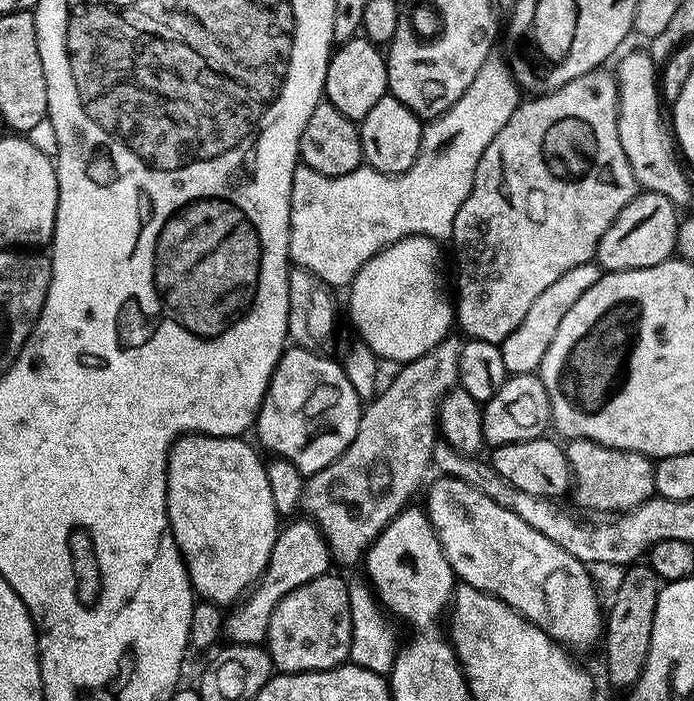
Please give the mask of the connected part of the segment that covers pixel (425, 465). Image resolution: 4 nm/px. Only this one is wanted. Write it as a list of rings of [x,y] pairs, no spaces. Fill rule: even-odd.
[[[449,334],[428,353],[405,363],[399,369],[401,372],[393,378],[392,385],[367,401],[360,413],[358,434],[354,442],[350,442],[344,453],[330,462],[330,466],[305,479],[300,508],[303,515],[320,528],[328,544],[328,551],[332,553],[332,559],[337,565],[359,565],[378,534],[399,512],[413,503],[412,495],[419,490],[420,483],[421,488],[425,483],[424,475],[432,468],[432,451],[438,439],[438,405],[445,394],[457,387],[460,379],[458,362],[461,343],[459,335]]]

